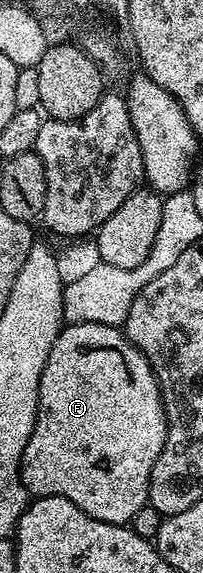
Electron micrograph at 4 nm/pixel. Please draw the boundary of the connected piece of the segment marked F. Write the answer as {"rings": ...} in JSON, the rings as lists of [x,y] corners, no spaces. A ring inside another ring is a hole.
{"rings":[[[71,323],[63,326],[59,335],[52,345],[51,352],[48,353],[48,361],[44,365],[44,373],[40,373],[40,389],[38,390],[38,420],[32,429],[32,437],[28,441],[28,445],[22,454],[22,484],[26,487],[27,492],[31,496],[41,497],[44,495],[55,495],[56,497],[64,497],[68,501],[72,501],[72,505],[79,507],[85,515],[93,519],[99,519],[105,523],[120,523],[123,525],[129,524],[135,517],[136,513],[140,513],[140,509],[147,506],[150,498],[150,478],[152,477],[152,465],[156,465],[156,457],[164,449],[164,441],[166,440],[166,414],[162,408],[162,391],[158,388],[158,378],[154,375],[154,370],[150,368],[150,363],[144,357],[144,353],[140,349],[136,349],[131,345],[130,340],[117,326],[110,326],[102,323]]]}

